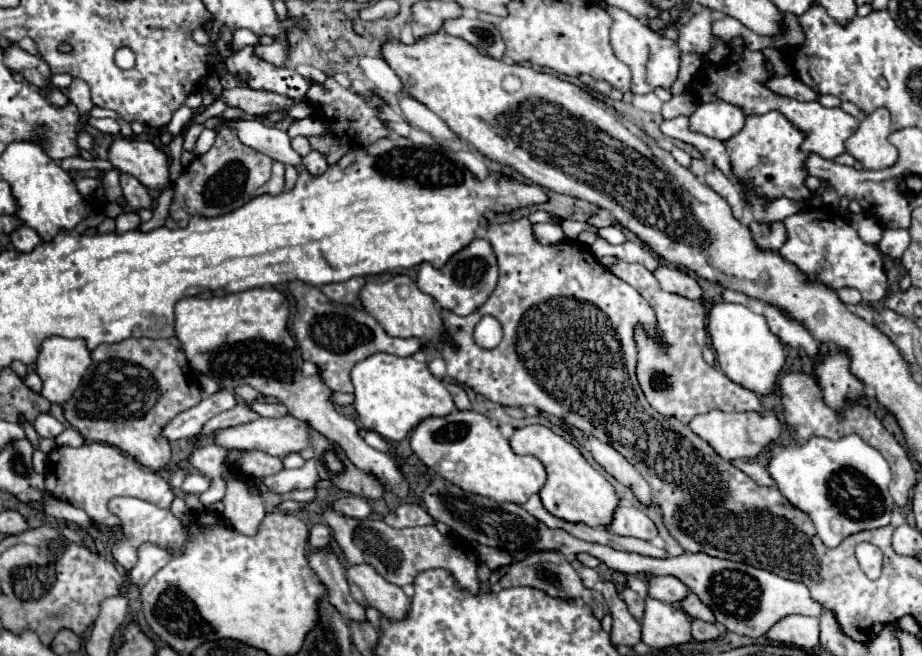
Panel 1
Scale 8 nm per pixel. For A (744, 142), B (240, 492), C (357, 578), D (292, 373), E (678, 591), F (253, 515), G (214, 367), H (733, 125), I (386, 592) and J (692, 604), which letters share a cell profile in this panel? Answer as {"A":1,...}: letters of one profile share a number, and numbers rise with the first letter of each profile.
{"A":1,"B":2,"C":3,"D":4,"E":5,"F":2,"G":4,"H":6,"I":3,"J":7}

